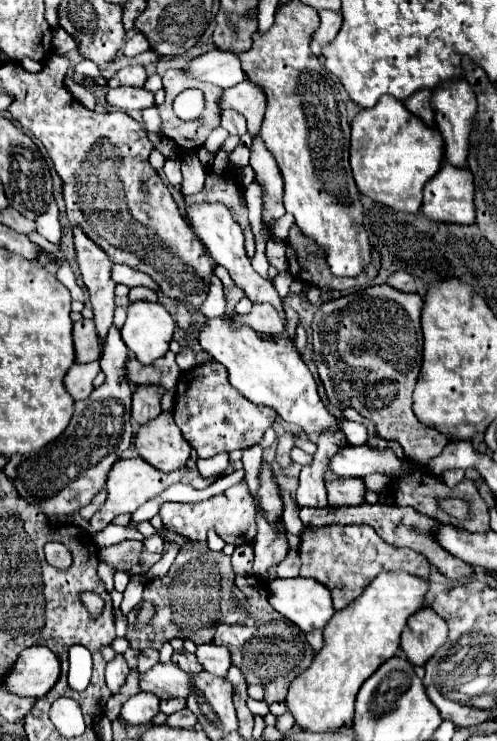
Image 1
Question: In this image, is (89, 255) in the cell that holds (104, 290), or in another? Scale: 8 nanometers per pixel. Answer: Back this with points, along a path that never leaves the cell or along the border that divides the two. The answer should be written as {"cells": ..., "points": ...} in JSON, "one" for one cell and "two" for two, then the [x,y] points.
{"cells":"one","points":[[106,284],[103,275]]}

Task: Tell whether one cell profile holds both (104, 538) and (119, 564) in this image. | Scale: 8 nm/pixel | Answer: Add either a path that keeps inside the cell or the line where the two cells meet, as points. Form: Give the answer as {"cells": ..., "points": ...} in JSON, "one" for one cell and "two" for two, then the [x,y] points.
{"cells":"two","points":[[99,549],[109,548],[110,546],[114,546],[114,544],[118,544],[118,542],[122,542],[124,540],[135,540],[138,542],[143,542]]}

